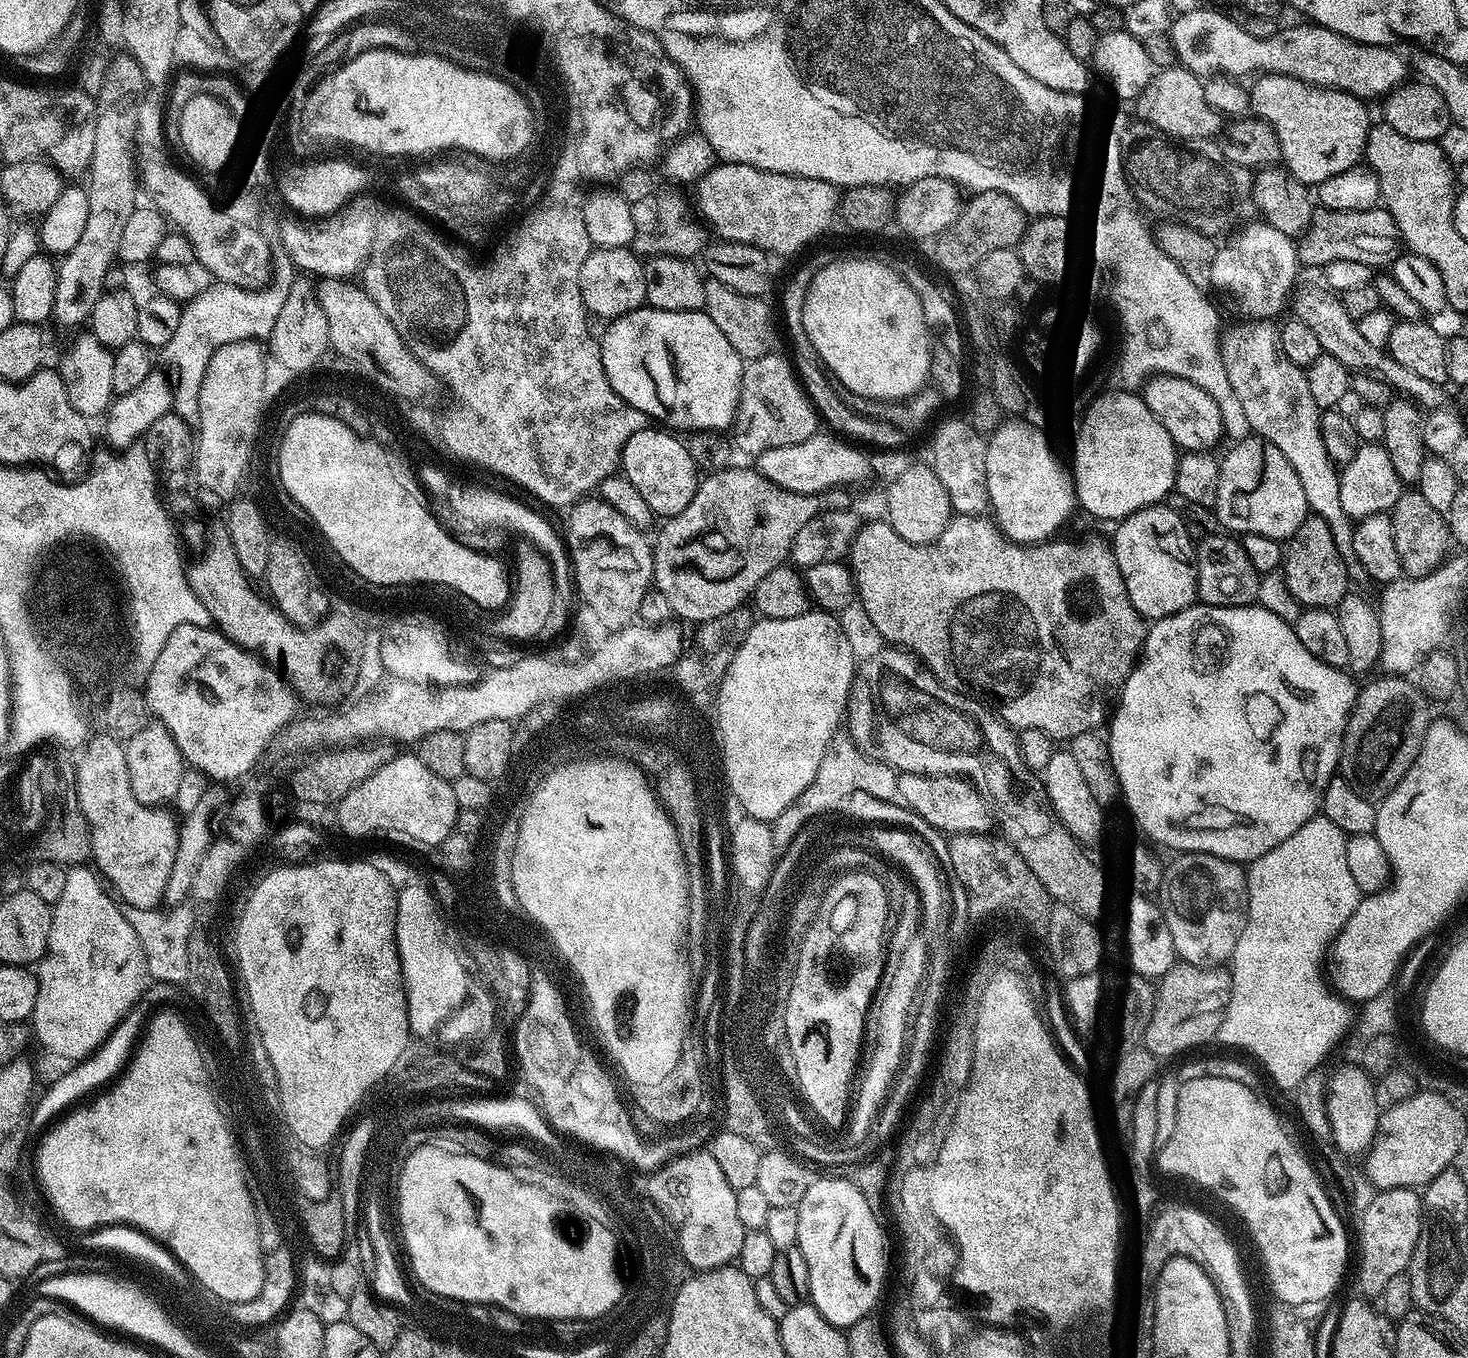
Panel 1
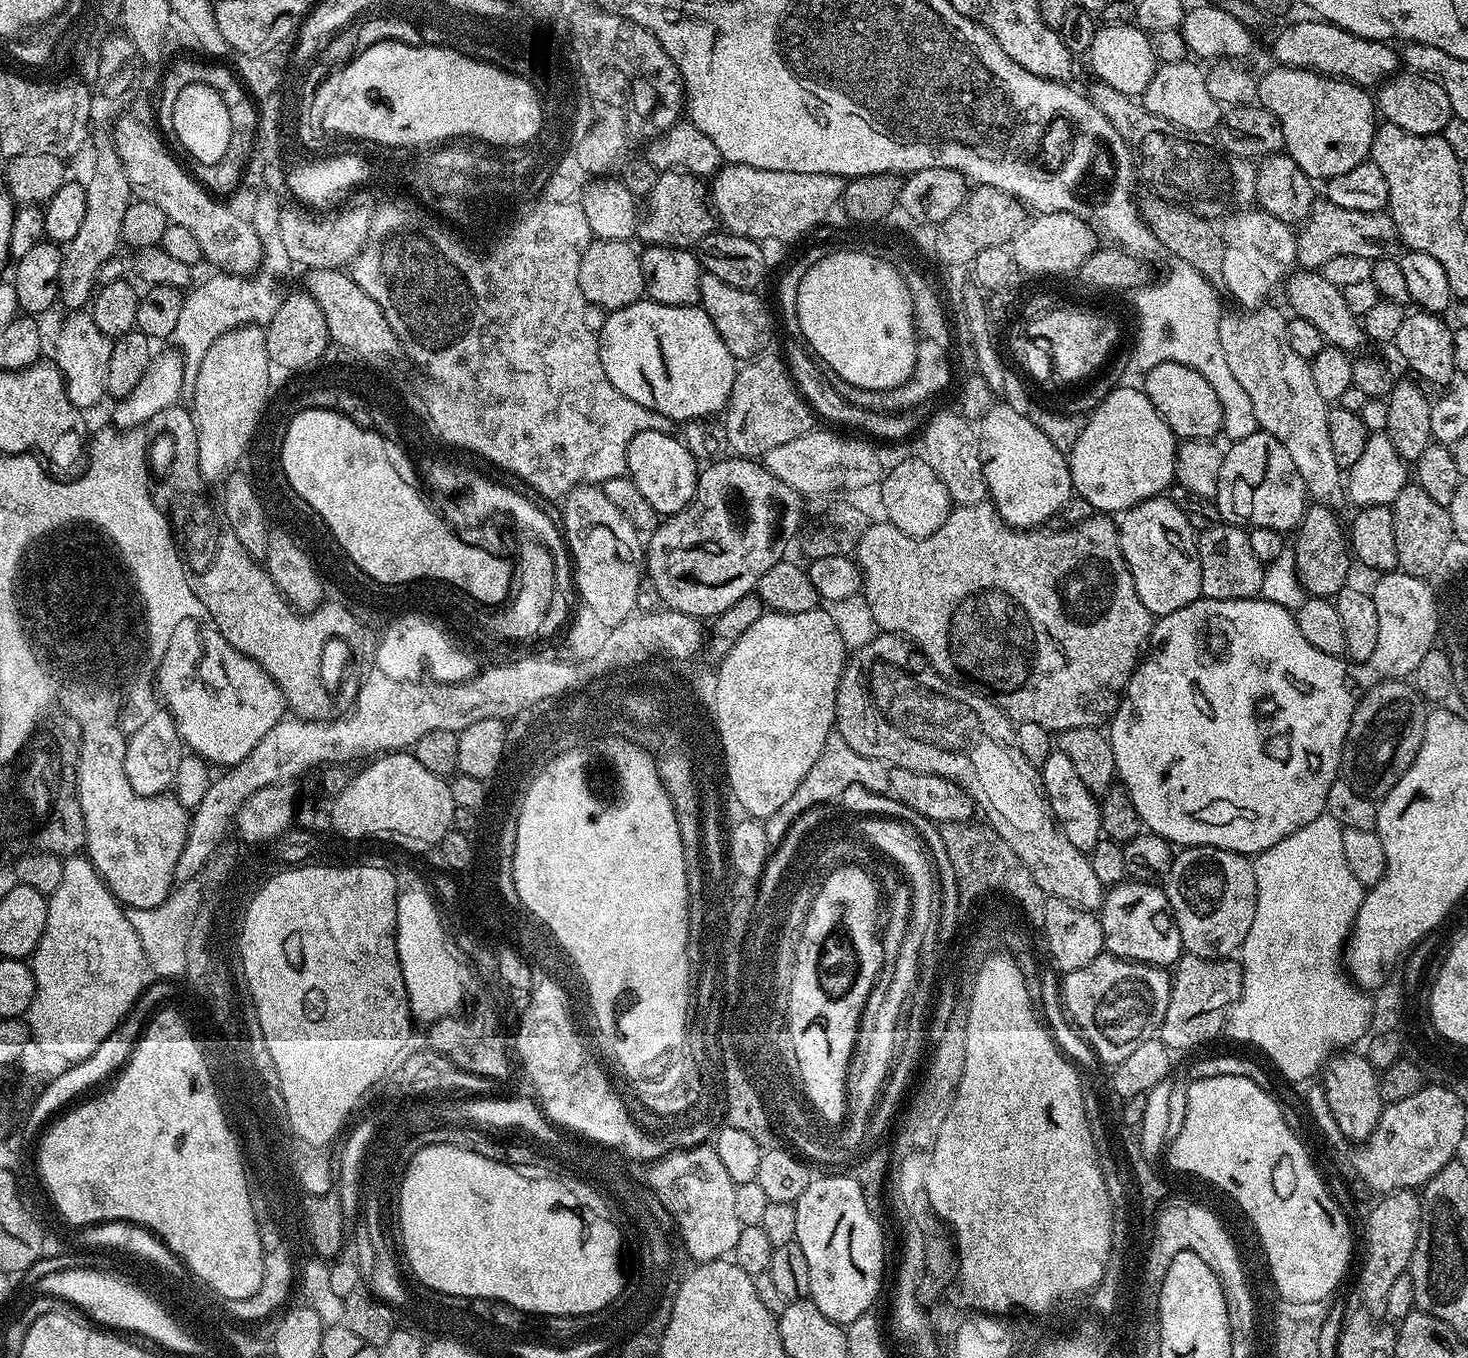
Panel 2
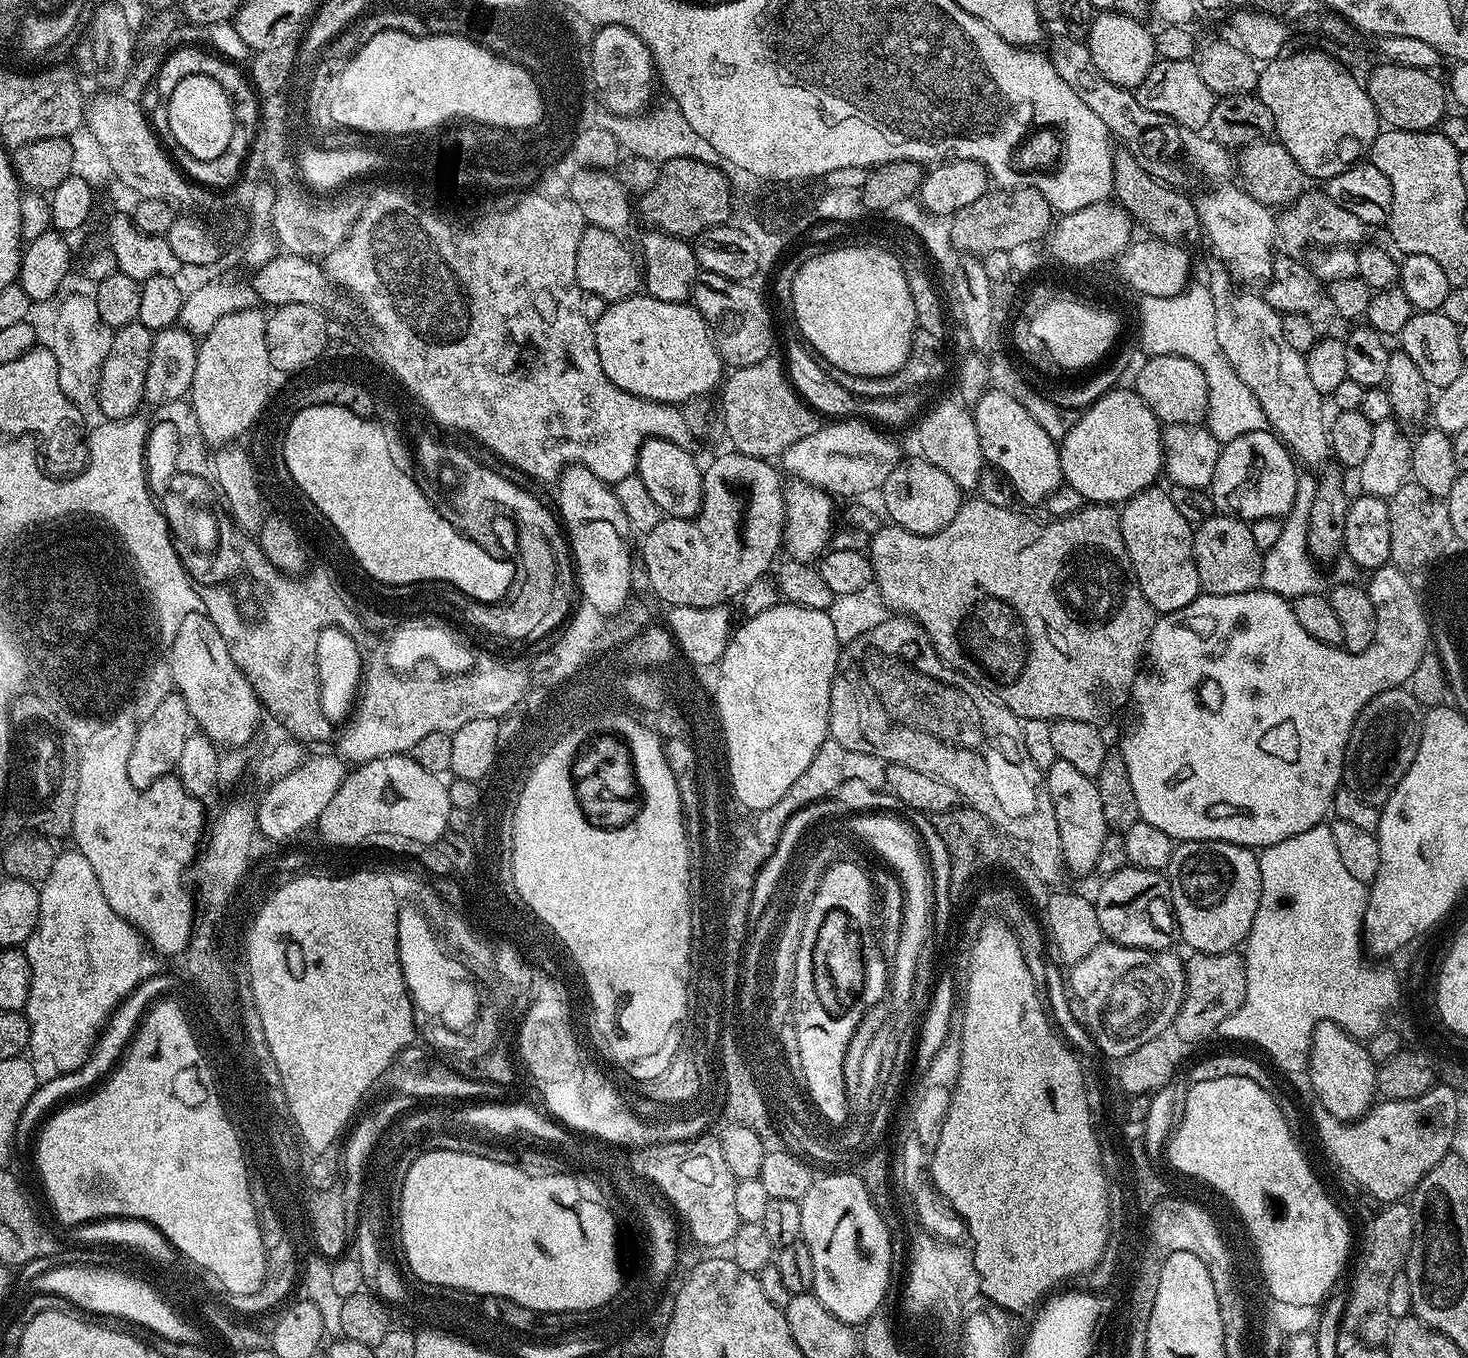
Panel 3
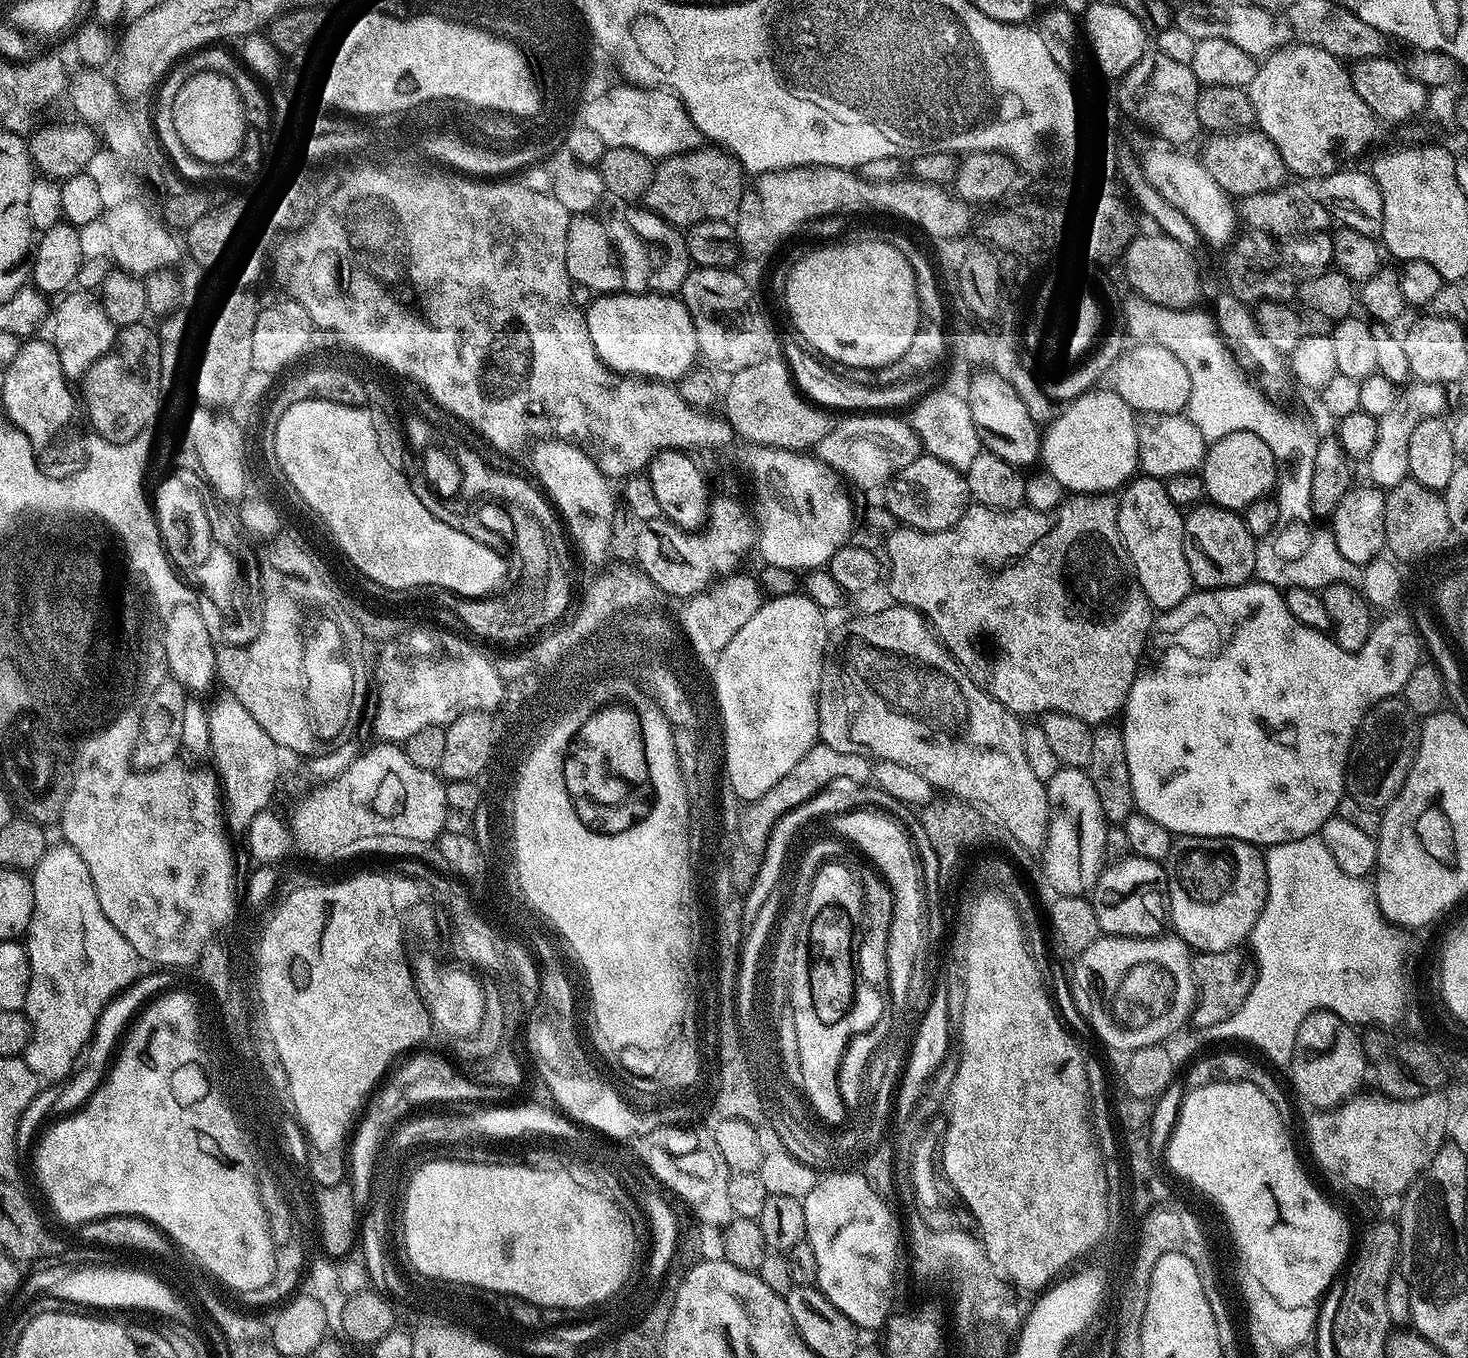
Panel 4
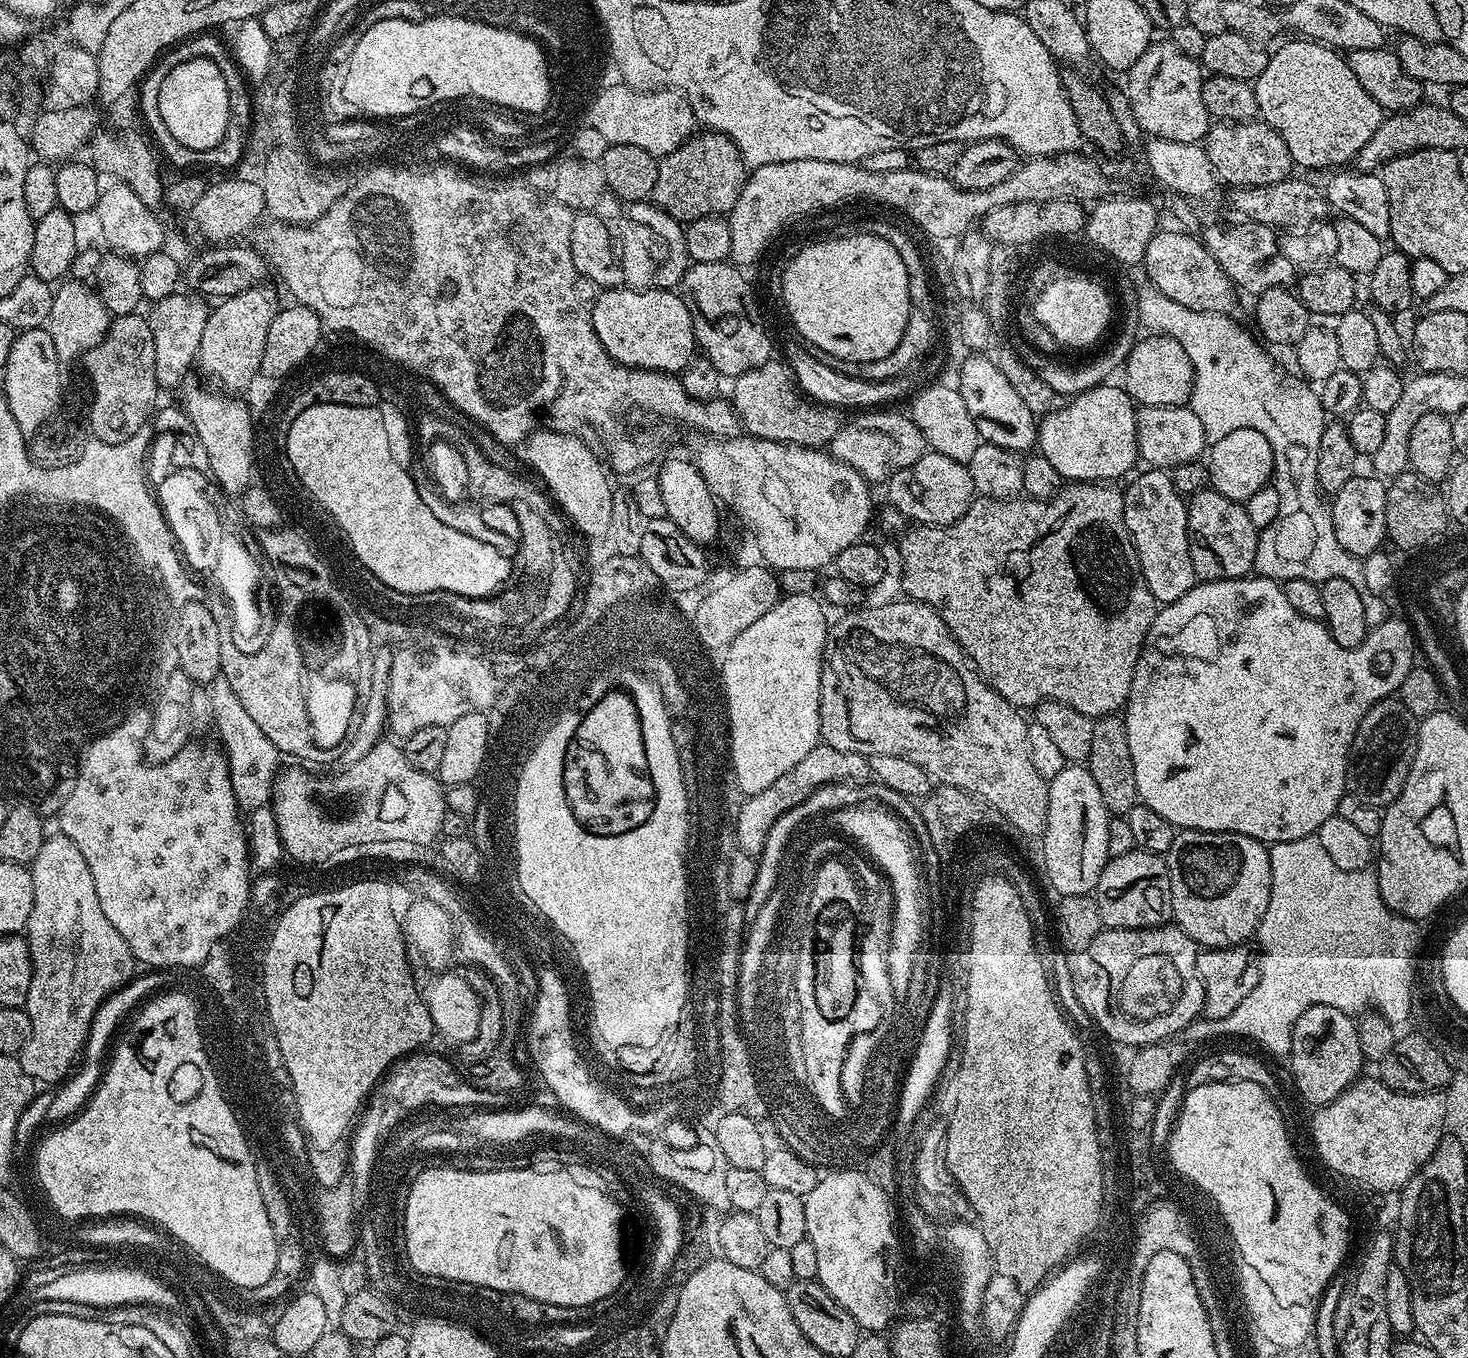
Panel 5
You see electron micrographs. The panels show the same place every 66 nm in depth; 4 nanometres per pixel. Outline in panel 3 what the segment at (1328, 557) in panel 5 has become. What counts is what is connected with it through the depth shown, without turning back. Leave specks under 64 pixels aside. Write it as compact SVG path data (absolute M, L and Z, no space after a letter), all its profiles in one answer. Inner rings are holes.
M1304 474L1297 475L1294 506L1288 511L1287 516L1283 517L1282 534L1278 542L1274 542L1274 546L1268 552L1263 553L1264 561L1260 579L1263 591L1283 596L1289 602L1297 600L1302 594L1324 592L1326 588L1324 576L1319 572L1321 569L1308 552L1308 515L1310 514L1310 502L1314 502L1315 489L1315 484L1304 488Z

